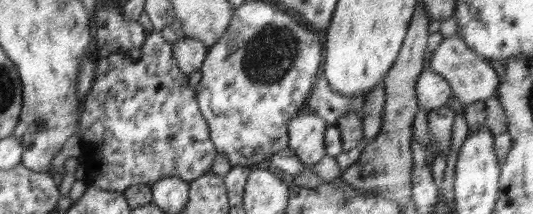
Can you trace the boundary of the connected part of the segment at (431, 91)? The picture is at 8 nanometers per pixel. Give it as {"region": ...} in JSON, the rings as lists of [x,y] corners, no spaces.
{"region":[[[425,68],[417,79],[418,107],[429,113],[448,104],[452,97],[451,87],[441,74]]]}

